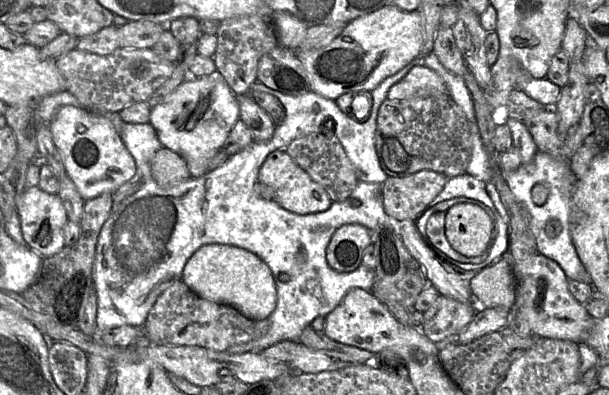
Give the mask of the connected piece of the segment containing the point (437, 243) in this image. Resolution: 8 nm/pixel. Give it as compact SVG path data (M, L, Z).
M436 212L428 220L426 225L426 234L429 240L429 244L435 249L439 250L443 254L447 255L451 259L461 262L461 263L482 263L488 257L493 244L498 236L498 231L495 227L493 229L490 241L487 245L486 250L479 256L476 257L466 257L456 251L449 243L446 232L445 232L445 222L446 222L447 212Z

